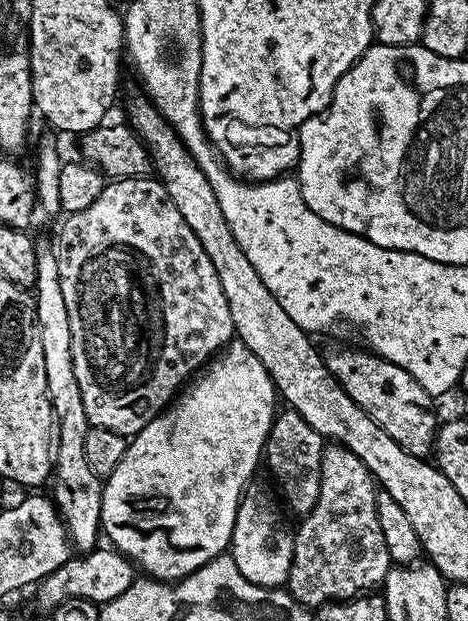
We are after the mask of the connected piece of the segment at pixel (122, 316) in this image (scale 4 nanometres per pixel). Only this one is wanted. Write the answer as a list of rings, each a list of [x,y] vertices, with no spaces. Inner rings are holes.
[[[152,176],[110,180],[99,199],[95,199],[95,203],[91,203],[91,207],[86,207],[84,211],[72,214],[71,221],[77,229],[125,229],[125,233],[61,233],[55,240],[55,248],[59,259],[59,283],[63,283],[63,299],[67,302],[67,319],[71,319],[71,355],[75,363],[75,379],[79,382],[79,395],[83,395],[83,411],[87,411],[92,428],[110,429],[132,439],[139,431],[143,431],[143,427],[147,427],[147,423],[151,423],[151,419],[161,414],[161,410],[178,396],[182,386],[214,354],[234,340],[231,307],[227,307],[227,295],[223,295],[223,287],[219,287],[219,275],[215,275],[215,267],[211,267],[211,259],[207,259],[203,243],[195,239],[195,231],[187,227],[183,215],[179,215],[179,207],[171,203],[171,195],[167,195],[160,180]],[[145,229],[173,229],[173,233],[145,233]]]

